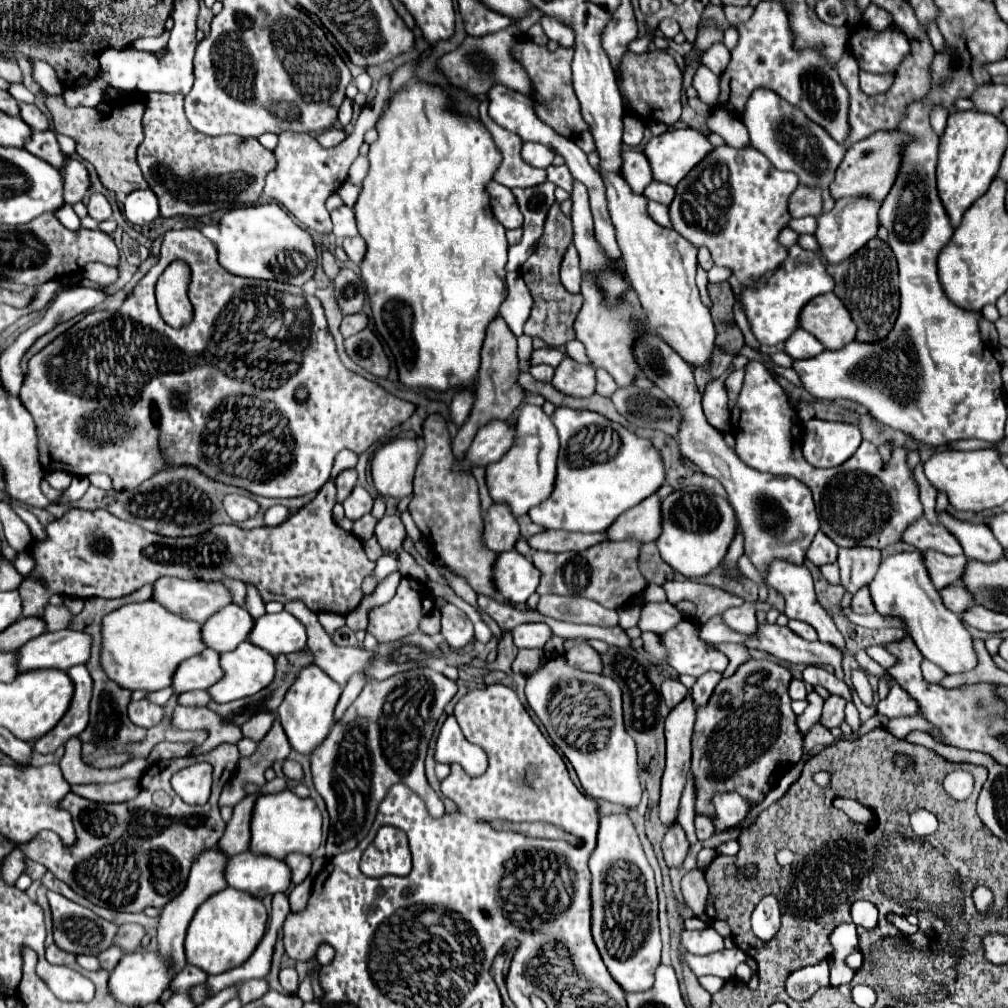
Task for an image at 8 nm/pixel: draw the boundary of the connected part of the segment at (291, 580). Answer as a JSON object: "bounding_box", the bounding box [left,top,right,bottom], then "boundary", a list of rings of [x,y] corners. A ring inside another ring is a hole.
{"bounding_box":[19,480,375,616],"boundary":[[[329,480],[315,496],[313,502],[309,502],[305,508],[301,508],[297,514],[291,514],[283,524],[275,526],[275,528],[269,528],[269,526],[261,526],[261,528],[253,528],[253,530],[241,530],[237,526],[215,526],[213,530],[201,534],[201,536],[193,536],[193,538],[167,538],[167,536],[161,536],[161,534],[153,534],[149,530],[143,530],[141,526],[137,524],[131,524],[131,522],[125,522],[125,520],[119,520],[115,518],[113,514],[109,514],[107,510],[93,510],[93,512],[83,512],[79,508],[69,508],[65,512],[63,518],[59,520],[53,520],[51,524],[45,526],[47,530],[47,540],[45,542],[33,542],[29,554],[35,558],[37,566],[35,570],[29,574],[29,578],[23,582],[23,586],[19,588],[21,592],[21,598],[23,598],[23,616],[43,616],[43,610],[49,602],[49,596],[51,594],[59,594],[59,596],[75,596],[75,598],[93,598],[93,596],[101,596],[101,598],[121,598],[121,596],[127,596],[135,590],[139,590],[139,586],[147,584],[147,582],[155,582],[159,576],[177,576],[177,578],[183,578],[183,580],[193,580],[193,578],[199,578],[199,580],[221,580],[225,576],[231,576],[231,578],[237,578],[237,580],[243,580],[243,582],[251,582],[257,586],[257,590],[261,592],[261,598],[263,602],[271,602],[271,600],[277,600],[277,602],[289,602],[289,600],[303,600],[313,612],[335,612],[335,614],[347,614],[351,610],[355,610],[361,602],[361,582],[365,576],[369,576],[373,572],[373,566],[375,562],[371,562],[367,556],[365,556],[365,550],[363,550],[363,544],[361,540],[353,534],[353,532],[345,532],[339,524],[333,522],[331,518],[331,510],[335,506],[335,484]],[[37,578],[43,578],[45,580],[45,586],[37,582]]]}

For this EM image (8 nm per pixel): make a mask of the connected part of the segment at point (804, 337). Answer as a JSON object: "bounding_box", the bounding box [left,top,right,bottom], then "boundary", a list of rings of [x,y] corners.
{"bounding_box":[785,330,825,360],"boundary":[[[795,330],[787,340],[785,340],[785,352],[793,358],[793,360],[803,360],[803,358],[813,358],[817,354],[821,354],[825,350],[825,346],[811,336],[805,330]]]}

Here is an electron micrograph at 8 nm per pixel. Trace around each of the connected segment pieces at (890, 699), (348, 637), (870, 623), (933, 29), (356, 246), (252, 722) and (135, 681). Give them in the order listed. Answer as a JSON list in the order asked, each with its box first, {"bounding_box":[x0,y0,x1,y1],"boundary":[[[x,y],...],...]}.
[{"bounding_box":[877,682,917,718],"boundary":[[[891,682],[889,696],[879,702],[877,712],[885,714],[887,718],[897,718],[897,716],[915,716],[917,706],[913,706],[913,700],[903,694],[903,690],[897,686],[897,682]]]},{"bounding_box":[331,626,363,648],"boundary":[[[347,626],[335,630],[335,632],[331,634],[331,640],[333,640],[333,644],[337,644],[337,646],[359,646],[359,648],[363,648],[363,644],[355,638],[355,632],[349,630]]]},{"bounding_box":[846,613,903,629],"boundary":[[[849,613],[846,615],[848,620],[853,624],[860,625],[867,628],[882,629],[882,628],[899,628],[903,627],[903,623],[899,618],[891,618],[889,616],[881,616],[879,613],[860,615],[856,613]]]},{"bounding_box":[927,24,947,54],"boundary":[[[937,24],[929,26],[927,34],[929,34],[929,40],[931,40],[931,44],[933,44],[933,48],[935,48],[937,54],[947,50],[947,44],[945,44],[945,40],[943,40],[943,36],[941,36],[941,32],[939,32],[939,28],[937,28]]]},{"bounding_box":[343,236,365,264],"boundary":[[[355,236],[355,238],[343,238],[343,250],[345,250],[345,254],[349,256],[349,260],[353,262],[353,264],[361,264],[361,258],[363,258],[363,254],[365,254],[365,242],[363,242],[363,238],[361,236]]]},{"bounding_box":[241,710,277,742],"boundary":[[[263,710],[263,712],[253,714],[253,716],[249,718],[249,722],[245,722],[245,726],[241,726],[243,736],[259,742],[259,740],[271,730],[275,718],[277,718],[275,712],[269,712],[269,710]]]},{"bounding_box":[103,598,205,690],"boundary":[[[153,598],[147,602],[125,604],[103,622],[103,658],[109,678],[127,690],[161,690],[171,686],[177,666],[205,650],[201,624],[169,612]]]}]

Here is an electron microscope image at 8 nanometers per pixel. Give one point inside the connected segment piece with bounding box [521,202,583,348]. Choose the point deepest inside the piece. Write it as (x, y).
(554, 311)

